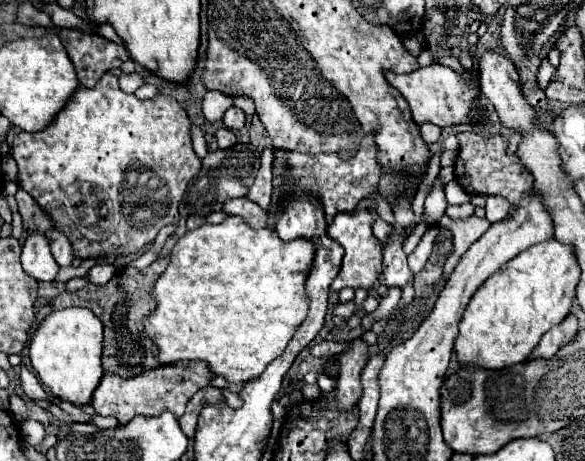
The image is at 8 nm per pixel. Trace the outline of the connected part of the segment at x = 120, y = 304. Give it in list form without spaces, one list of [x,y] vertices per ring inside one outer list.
[[[162,254],[154,264],[150,264],[144,270],[126,266],[114,274],[114,278],[104,284],[86,284],[78,292],[62,292],[50,300],[52,310],[62,310],[68,306],[82,306],[94,312],[98,320],[104,324],[104,350],[102,350],[102,366],[110,374],[118,374],[120,378],[130,378],[138,376],[142,372],[154,370],[162,366],[156,360],[158,348],[154,348],[154,342],[150,336],[146,336],[142,328],[142,320],[154,312],[154,280],[162,276],[166,270],[166,264],[170,262],[168,254]]]

